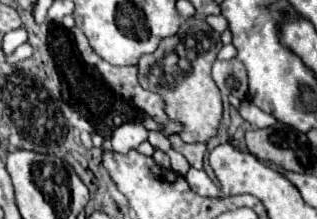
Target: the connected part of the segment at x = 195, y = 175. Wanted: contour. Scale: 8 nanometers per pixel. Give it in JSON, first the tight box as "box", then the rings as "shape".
{"box":[187,168,221,196],"shape":[[[191,168],[189,172],[187,172],[187,182],[189,182],[189,186],[191,186],[191,190],[193,192],[197,192],[199,196],[221,196],[221,190],[219,190],[219,186],[203,172],[203,170],[195,170],[195,168]]]}

